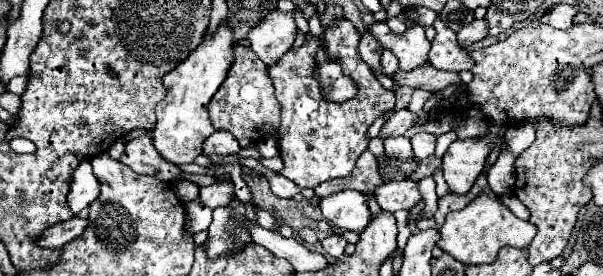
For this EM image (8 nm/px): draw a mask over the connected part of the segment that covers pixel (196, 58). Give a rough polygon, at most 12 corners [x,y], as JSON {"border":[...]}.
{"border":[[223,22],[163,76],[153,146],[191,164],[215,132],[207,104],[233,62]]}

